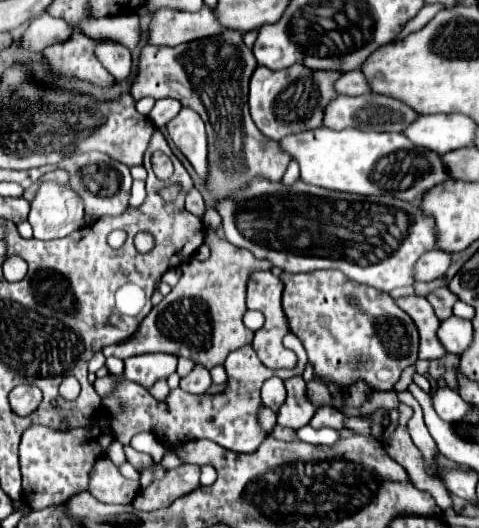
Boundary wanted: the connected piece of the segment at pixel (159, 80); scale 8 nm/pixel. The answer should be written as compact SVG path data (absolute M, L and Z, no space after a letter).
M224 30L212 38L192 40L174 48L144 46L138 56L138 70L130 86L134 100L150 96L174 98L200 114L208 134L208 178L210 198L224 198L240 186L248 186L254 176L280 182L290 156L280 150L276 140L266 138L252 122L248 112L248 82L258 62L252 48L244 46L242 32Z

